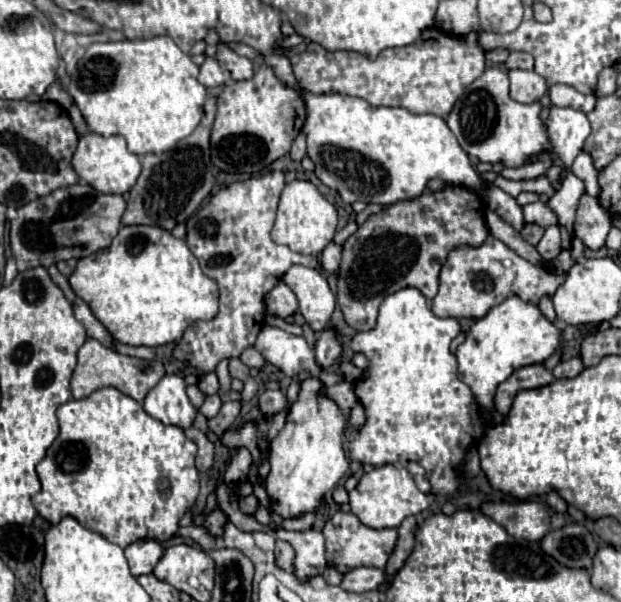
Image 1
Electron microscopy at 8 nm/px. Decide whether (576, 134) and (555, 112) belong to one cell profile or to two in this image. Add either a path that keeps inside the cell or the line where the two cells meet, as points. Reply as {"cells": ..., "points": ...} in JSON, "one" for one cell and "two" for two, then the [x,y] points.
{"cells":"one","points":[[574,119]]}

